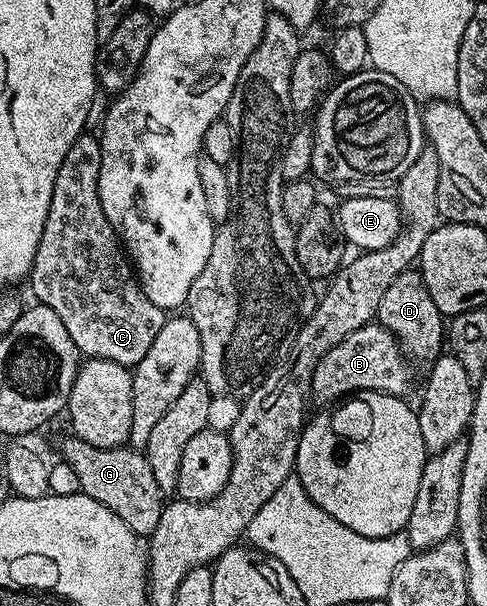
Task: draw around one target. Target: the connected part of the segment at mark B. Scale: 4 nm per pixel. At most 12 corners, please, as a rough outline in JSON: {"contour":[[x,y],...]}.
{"contour":[[375,321],[328,349],[310,394],[405,396],[411,364]]}

